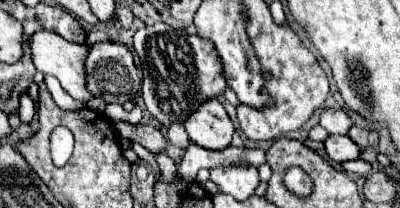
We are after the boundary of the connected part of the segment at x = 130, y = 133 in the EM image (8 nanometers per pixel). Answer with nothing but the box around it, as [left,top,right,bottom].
[113,122,165,152]

